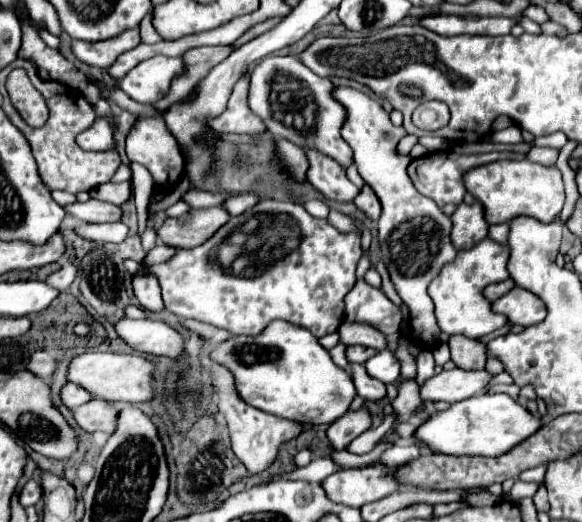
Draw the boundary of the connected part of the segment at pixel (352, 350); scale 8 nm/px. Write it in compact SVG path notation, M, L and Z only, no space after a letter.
M349 345L347 347L347 359L349 363L365 363L375 355L375 349L363 347L363 345Z

